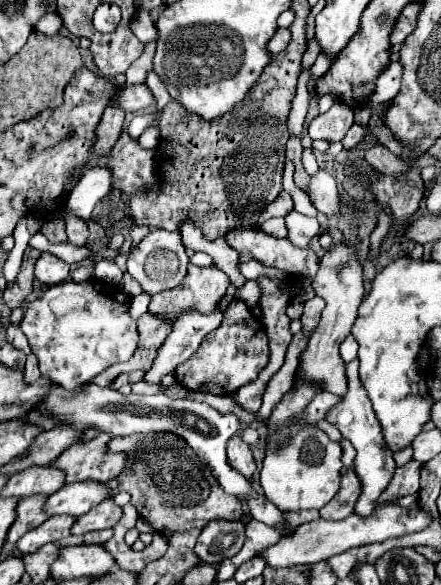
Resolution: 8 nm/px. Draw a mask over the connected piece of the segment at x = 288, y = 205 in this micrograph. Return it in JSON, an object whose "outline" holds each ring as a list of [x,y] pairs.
{"outline":[[[282,191],[280,195],[278,195],[278,199],[272,203],[272,205],[268,205],[264,211],[262,211],[262,217],[260,217],[260,223],[264,223],[266,219],[270,219],[270,217],[284,217],[290,209],[294,207],[294,201],[292,201],[292,195],[288,193],[288,191]]]}

